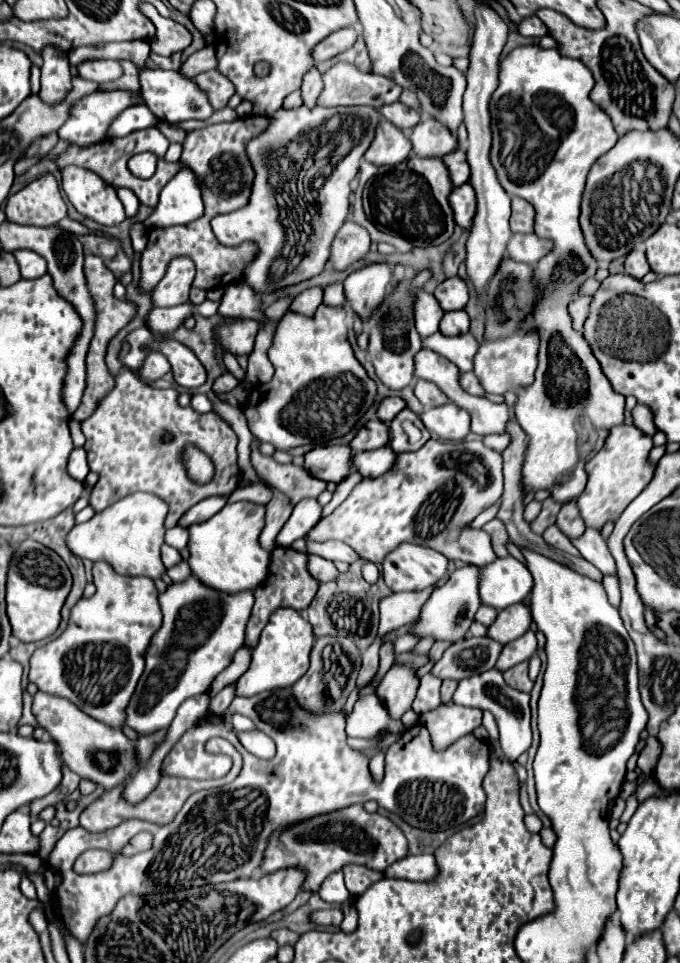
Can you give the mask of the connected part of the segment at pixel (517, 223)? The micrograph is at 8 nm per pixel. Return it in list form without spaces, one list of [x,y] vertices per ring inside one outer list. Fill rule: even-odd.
[[[512,197],[512,217],[510,217],[512,233],[534,233],[534,219],[536,219],[534,207],[524,199]]]

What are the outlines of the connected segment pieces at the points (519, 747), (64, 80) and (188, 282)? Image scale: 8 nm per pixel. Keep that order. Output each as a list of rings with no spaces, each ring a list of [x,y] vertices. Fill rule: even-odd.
[[[488,669],[476,677],[468,677],[460,681],[454,699],[456,705],[464,707],[478,707],[482,711],[490,711],[498,723],[500,729],[500,747],[504,755],[510,761],[516,761],[520,753],[524,753],[532,743],[532,731],[530,731],[530,693],[520,693],[506,685],[500,669]]]
[[[46,47],[42,59],[44,65],[40,79],[42,81],[40,97],[42,101],[46,101],[46,105],[56,105],[56,101],[64,101],[64,97],[72,91],[72,73],[68,55],[54,47]]]
[[[188,257],[170,261],[164,279],[156,285],[152,301],[156,307],[174,307],[188,303],[188,293],[194,281],[194,263]]]

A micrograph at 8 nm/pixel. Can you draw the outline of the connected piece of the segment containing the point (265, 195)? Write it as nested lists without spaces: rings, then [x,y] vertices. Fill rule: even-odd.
[[[302,105],[298,109],[278,109],[274,115],[270,115],[270,127],[246,145],[248,157],[256,171],[256,181],[252,187],[250,203],[242,207],[240,211],[214,217],[212,229],[222,245],[232,247],[244,241],[258,243],[260,253],[256,255],[256,261],[248,265],[248,269],[244,271],[244,281],[250,283],[258,293],[266,293],[272,289],[300,283],[304,279],[318,275],[326,267],[332,241],[350,211],[350,199],[348,199],[352,193],[350,183],[358,175],[360,159],[366,153],[368,145],[372,143],[372,137],[376,135],[378,123],[380,123],[380,111],[370,109],[370,105],[330,107],[330,109],[326,107],[308,109]],[[286,171],[290,175],[294,171],[294,179],[290,179],[294,181],[294,185],[288,185],[296,189],[294,195],[292,193],[280,195],[280,189],[284,189],[282,183],[284,183]]]

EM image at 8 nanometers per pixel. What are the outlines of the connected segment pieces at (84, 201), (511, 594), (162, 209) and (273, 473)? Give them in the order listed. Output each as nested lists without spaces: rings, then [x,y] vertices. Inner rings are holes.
[[[70,165],[62,171],[62,189],[80,215],[104,227],[116,227],[126,221],[116,189],[104,183],[96,173]]]
[[[514,557],[496,559],[480,567],[480,599],[498,611],[522,603],[532,591],[532,575],[526,565]]]
[[[180,167],[178,173],[164,185],[160,201],[154,213],[144,221],[146,227],[172,227],[196,221],[204,215],[202,189],[196,175],[188,167]]]
[[[258,437],[252,439],[252,467],[256,469],[258,477],[268,483],[270,487],[284,493],[292,505],[302,499],[318,499],[322,491],[326,491],[326,481],[312,477],[304,467],[298,465],[282,465],[276,463],[272,457],[266,457],[256,449],[260,445]]]

